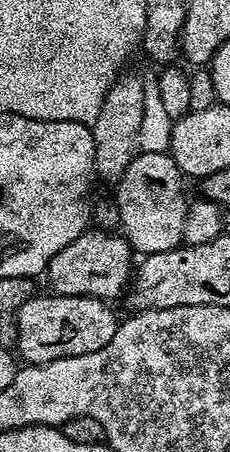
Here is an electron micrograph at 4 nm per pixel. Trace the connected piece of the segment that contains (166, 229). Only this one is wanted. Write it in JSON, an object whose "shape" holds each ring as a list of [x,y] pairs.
{"shape":[[[141,151],[127,165],[123,177],[116,180],[115,198],[119,209],[120,234],[138,256],[167,253],[182,246],[183,217],[187,206],[183,176],[168,153]]]}

